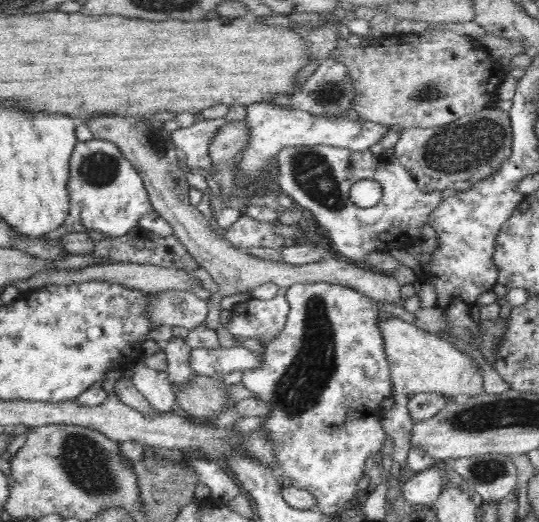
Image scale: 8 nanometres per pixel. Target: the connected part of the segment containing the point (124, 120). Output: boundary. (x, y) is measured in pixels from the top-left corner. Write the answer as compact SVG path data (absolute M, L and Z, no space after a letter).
M113 114L107 115L94 115L89 116L87 121L83 123L87 124L87 127L93 132L93 138L97 140L111 141L119 148L121 152L125 154L125 157L131 161L133 166L137 168L137 172L141 174L145 187L147 188L151 203L153 204L154 211L169 222L173 229L173 235L178 237L178 240L187 248L187 251L193 255L195 260L199 262L201 267L205 268L209 275L213 278L215 283L219 285L217 293L211 295L211 301L208 303L208 316L206 317L205 324L211 326L213 329L217 329L221 326L219 314L222 312L221 301L229 295L235 295L236 293L250 293L256 287L263 285L267 282L276 283L279 287L289 287L297 282L331 282L333 284L349 286L359 293L364 293L367 297L375 300L383 300L387 303L391 303L397 300L403 300L400 295L400 288L402 287L395 279L394 275L386 275L385 273L377 273L375 271L368 271L363 269L358 263L353 261L341 261L337 257L322 262L306 263L303 265L293 265L287 262L276 262L267 259L260 259L256 256L251 256L247 251L233 247L224 237L222 232L217 232L211 227L211 221L205 217L203 213L199 212L196 207L190 204L188 198L188 191L190 185L187 184L190 179L188 173L181 169L179 166L179 149L172 141L171 131L165 129L165 123L159 123L155 121L149 114L139 114L133 116L133 114Z

